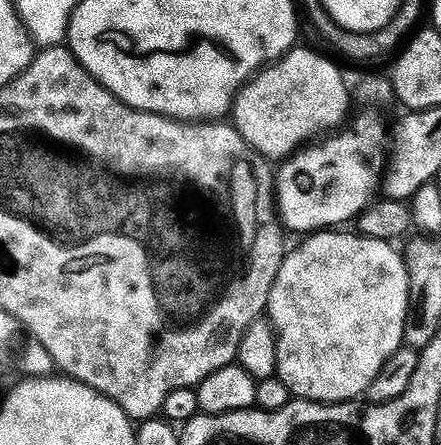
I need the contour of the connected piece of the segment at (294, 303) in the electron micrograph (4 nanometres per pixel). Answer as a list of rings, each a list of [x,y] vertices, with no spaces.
[[[321,231],[311,234],[296,250],[285,256],[282,267],[278,271],[278,279],[274,279],[274,287],[270,291],[267,316],[270,324],[276,331],[278,343],[278,367],[276,368],[280,380],[286,383],[286,387],[292,392],[293,398],[305,401],[322,401],[325,403],[352,403],[363,398],[368,392],[370,383],[374,383],[374,375],[386,367],[388,360],[396,354],[404,345],[404,324],[408,318],[408,292],[410,291],[410,279],[408,278],[408,265],[404,261],[404,255],[391,241],[382,239],[370,239],[359,232],[344,233],[348,231]]]

